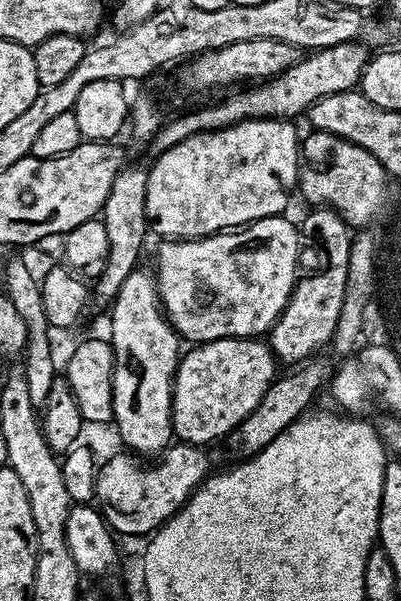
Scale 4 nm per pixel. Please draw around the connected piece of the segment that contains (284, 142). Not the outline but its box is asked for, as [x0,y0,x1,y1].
[147,119,301,241]

